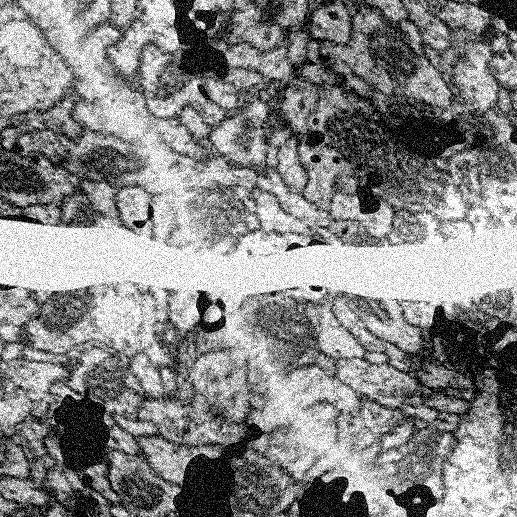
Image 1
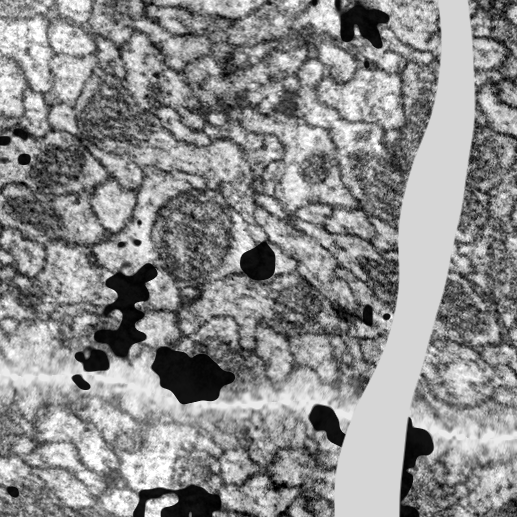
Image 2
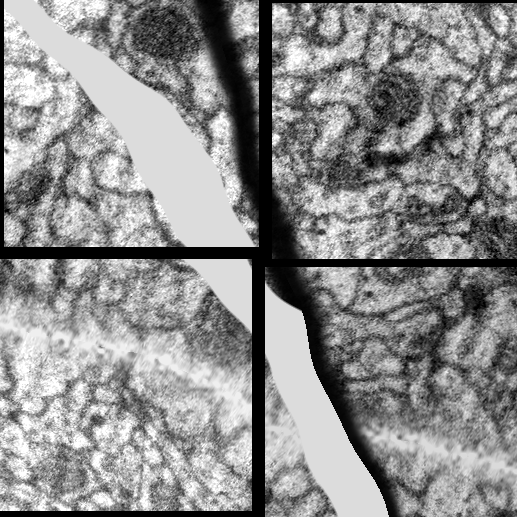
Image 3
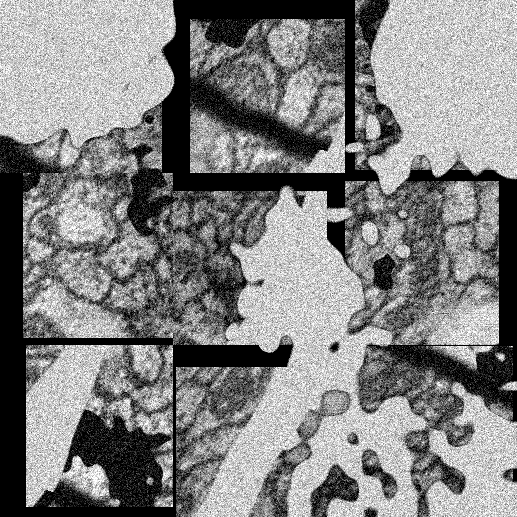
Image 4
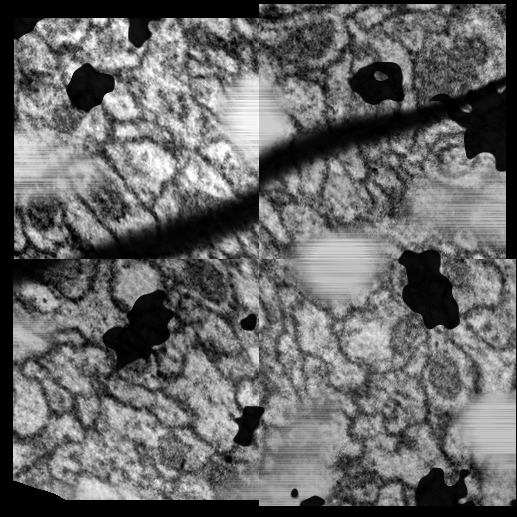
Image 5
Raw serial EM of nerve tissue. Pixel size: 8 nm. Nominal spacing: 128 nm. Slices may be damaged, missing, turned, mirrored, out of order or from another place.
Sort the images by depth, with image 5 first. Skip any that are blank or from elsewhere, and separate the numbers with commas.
5, 4, 2, 1, 3

